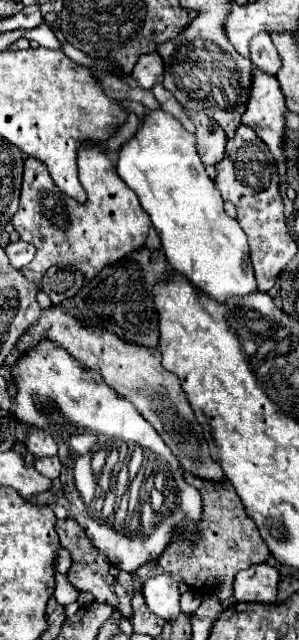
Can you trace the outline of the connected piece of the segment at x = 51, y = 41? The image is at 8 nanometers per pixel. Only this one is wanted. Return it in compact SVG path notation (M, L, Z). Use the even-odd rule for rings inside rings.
M40 24L40 26L38 26L38 28L34 28L34 30L18 30L18 34L20 34L22 38L36 40L36 42L44 44L46 48L60 50L60 42L58 42L58 38L54 36L54 32L52 32L46 24Z

